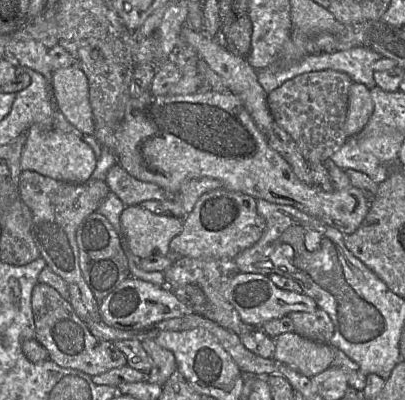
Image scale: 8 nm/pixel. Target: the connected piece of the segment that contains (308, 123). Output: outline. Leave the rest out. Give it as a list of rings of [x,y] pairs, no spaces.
[[[321,70],[298,75],[268,94],[275,122],[294,139],[309,164],[324,163],[348,140],[345,123],[352,83],[344,72]]]

